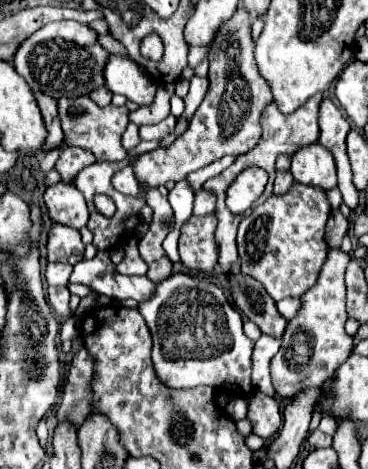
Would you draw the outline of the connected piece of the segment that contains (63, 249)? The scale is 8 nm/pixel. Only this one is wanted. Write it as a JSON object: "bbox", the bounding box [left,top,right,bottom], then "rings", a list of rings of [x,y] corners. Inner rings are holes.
{"bbox":[48,225,84,265],"rings":[[[52,225],[48,235],[48,261],[76,265],[84,257],[84,243],[80,231],[66,225]]]}

